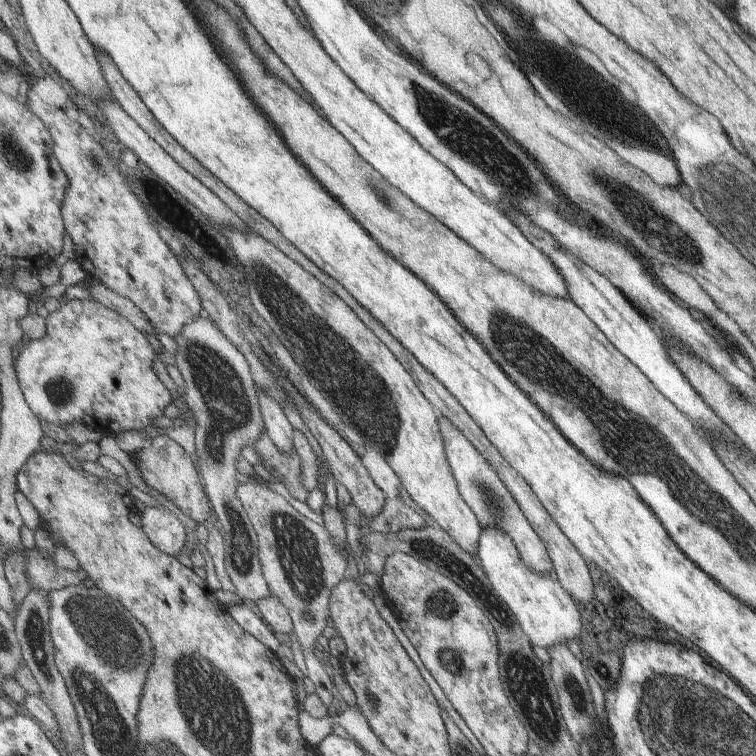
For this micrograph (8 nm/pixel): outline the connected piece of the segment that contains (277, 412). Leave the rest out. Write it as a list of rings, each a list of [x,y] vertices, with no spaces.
[[[262,389],[258,392],[269,435],[276,441],[282,452],[289,453],[293,451],[296,449],[295,429],[292,422],[290,422],[290,418],[286,416],[284,408],[282,408],[279,400],[274,398],[274,395]]]

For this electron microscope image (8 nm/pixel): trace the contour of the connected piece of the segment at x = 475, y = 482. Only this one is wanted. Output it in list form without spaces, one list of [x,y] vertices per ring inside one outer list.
[[[439,414],[439,429],[441,430],[447,459],[451,464],[459,491],[463,499],[470,504],[475,515],[479,518],[483,530],[490,525],[498,525],[510,538],[513,538],[519,553],[524,562],[533,570],[539,573],[552,574],[553,561],[549,556],[546,544],[537,535],[537,531],[529,523],[524,510],[517,503],[516,498],[505,487],[501,477],[492,465],[478,452],[477,447],[460,432],[449,419]]]

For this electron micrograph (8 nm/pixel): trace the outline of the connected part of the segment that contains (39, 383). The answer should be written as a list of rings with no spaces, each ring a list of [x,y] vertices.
[[[92,298],[68,302],[59,311],[52,312],[47,323],[48,336],[44,340],[26,341],[16,364],[23,391],[42,422],[69,429],[72,425],[88,425],[99,429],[101,435],[157,426],[157,418],[166,414],[166,408],[172,404],[172,391],[154,372],[158,353],[137,325],[117,309]]]

